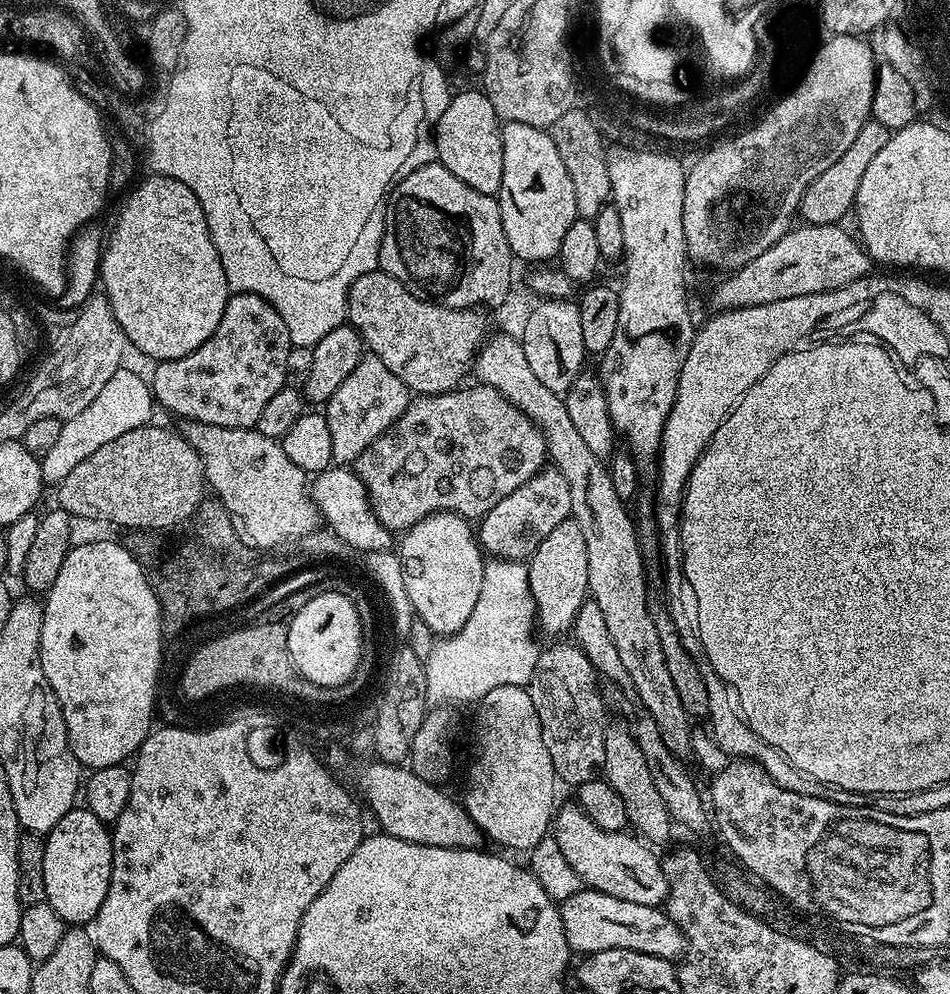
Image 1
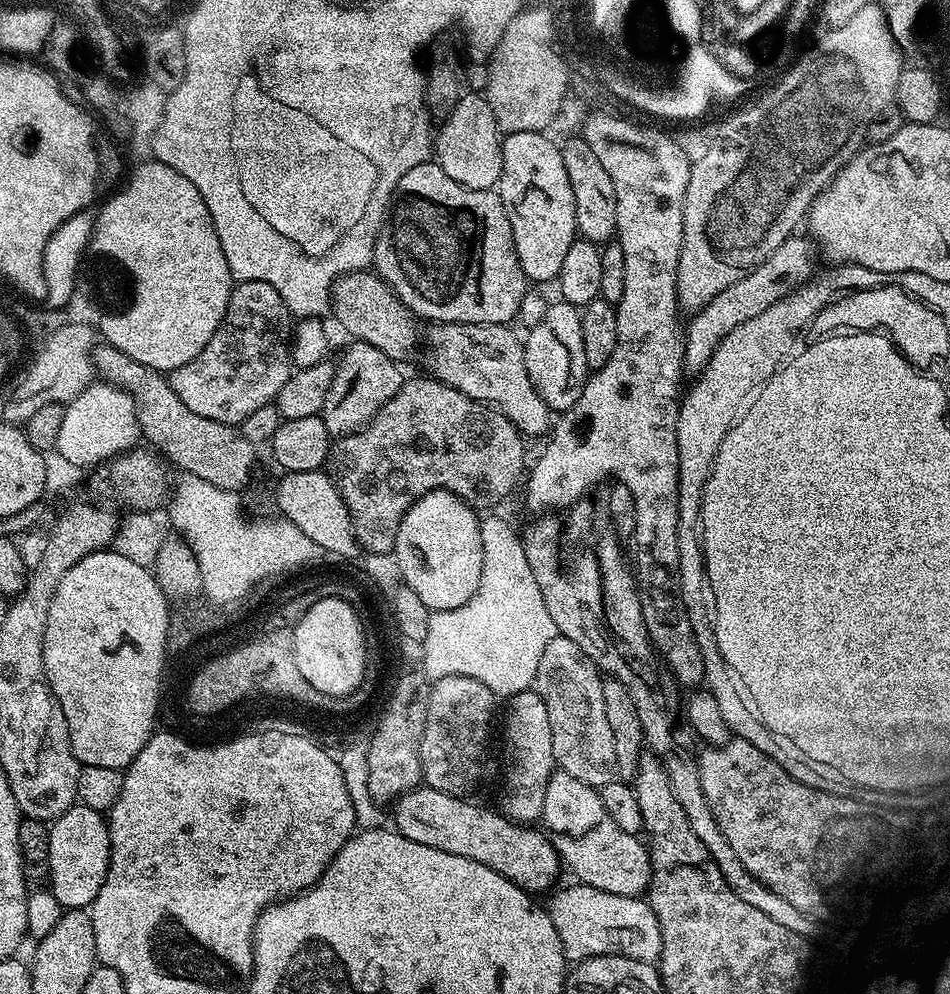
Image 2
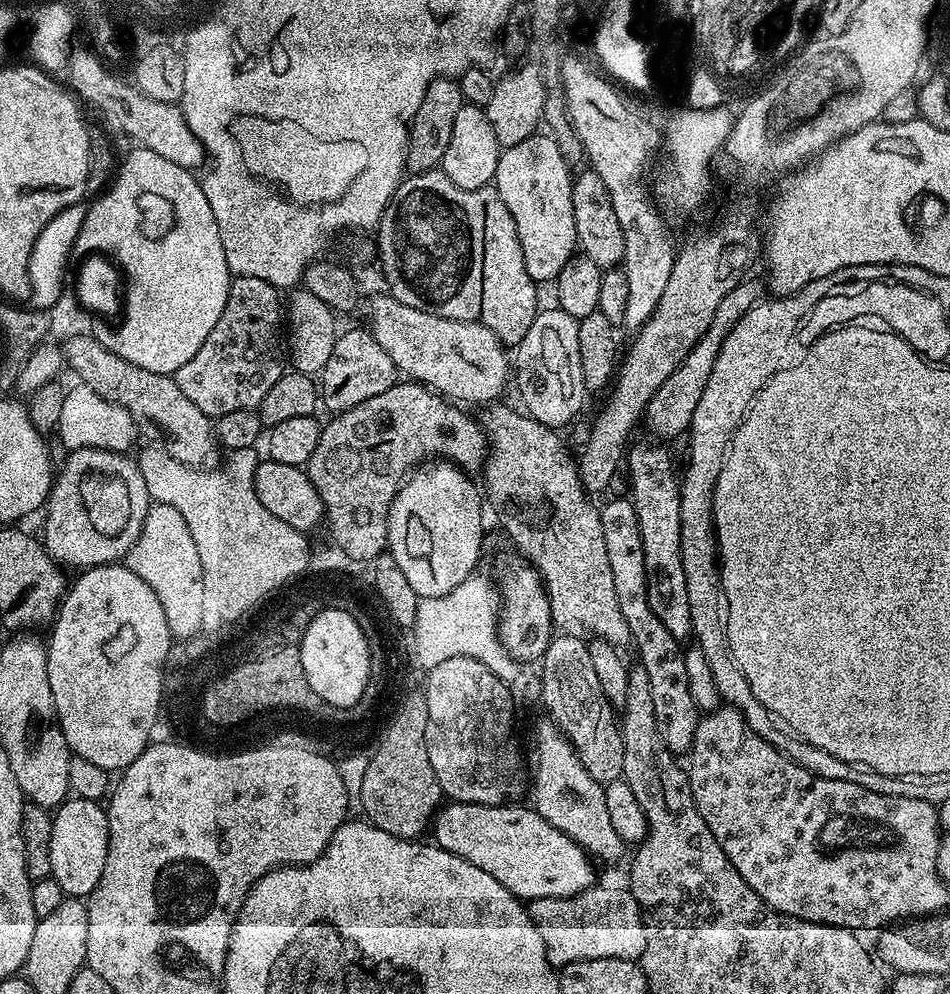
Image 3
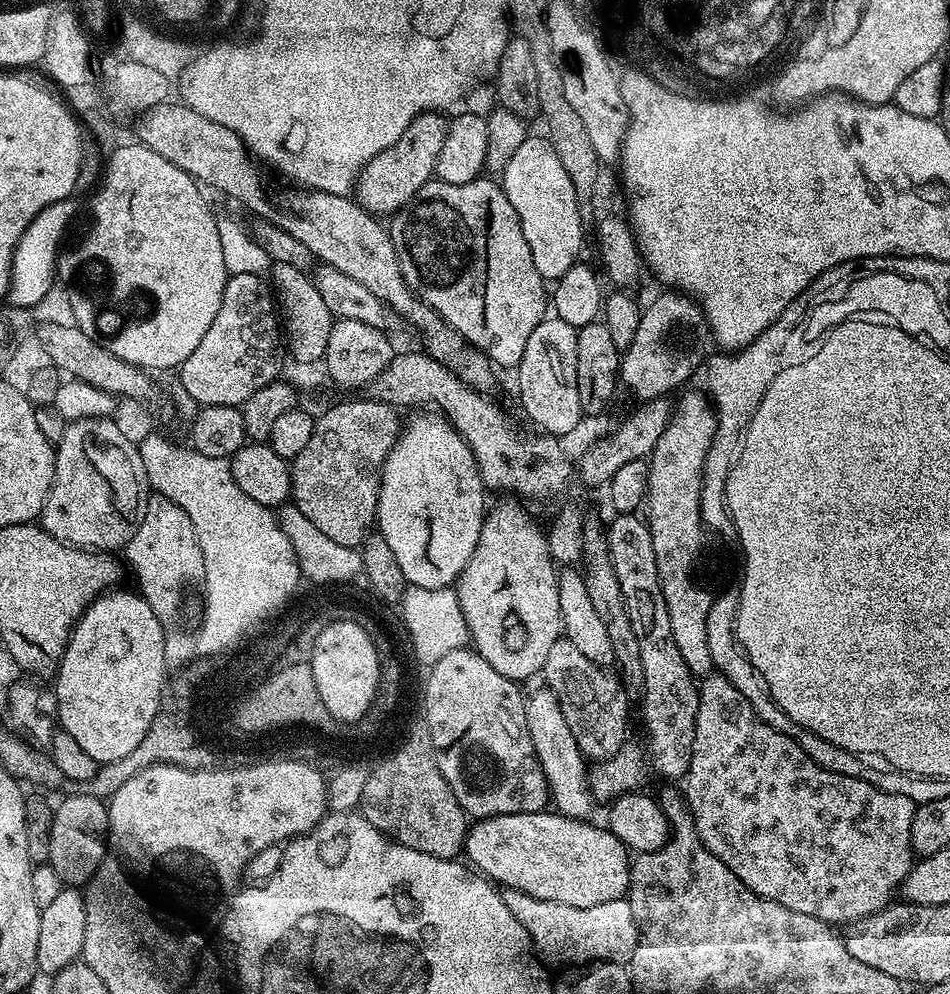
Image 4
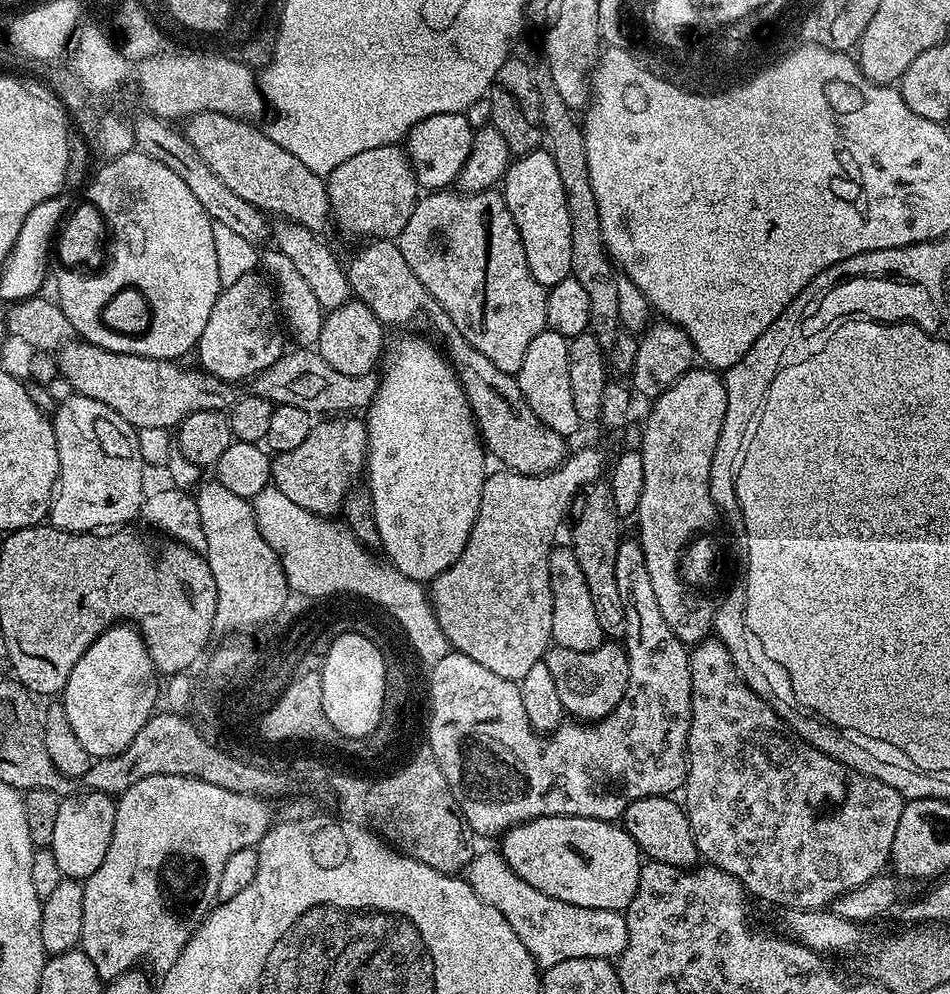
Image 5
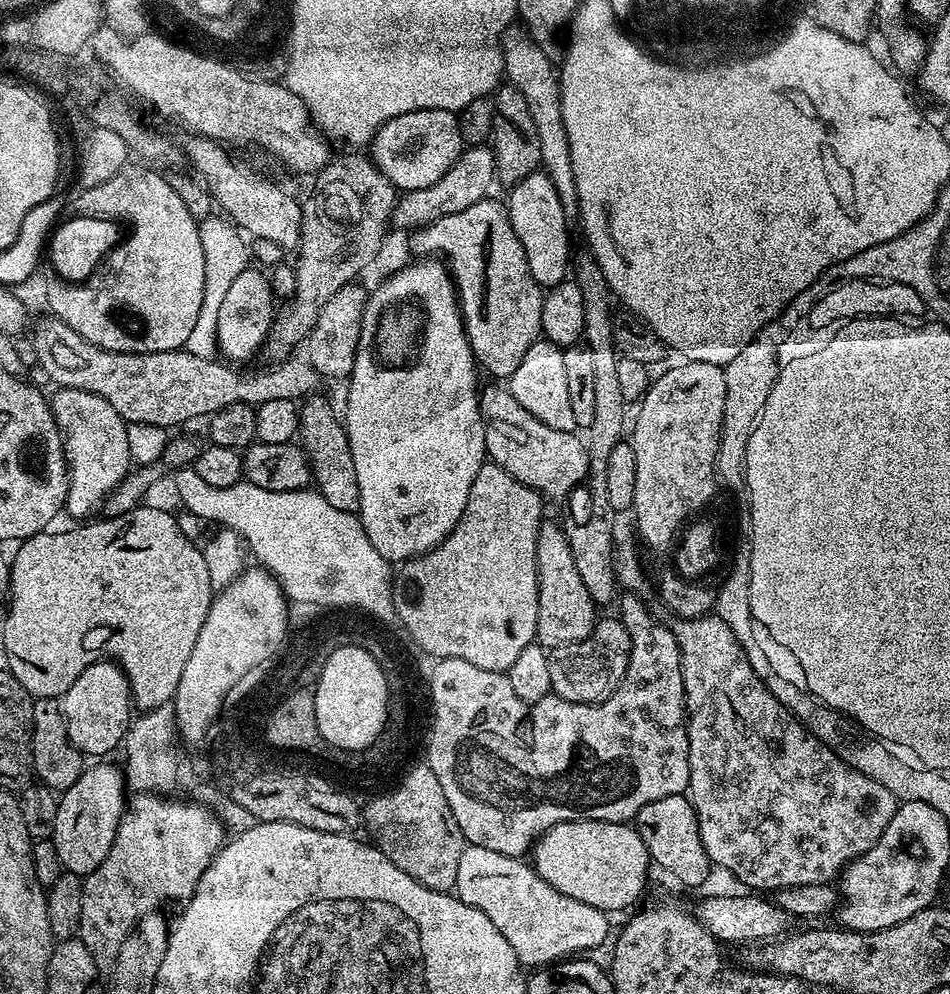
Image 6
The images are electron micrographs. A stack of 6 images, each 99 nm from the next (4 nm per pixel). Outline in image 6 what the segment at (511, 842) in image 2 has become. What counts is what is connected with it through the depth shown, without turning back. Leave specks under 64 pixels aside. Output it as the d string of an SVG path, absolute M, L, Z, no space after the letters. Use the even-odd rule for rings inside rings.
M567 820L554 826L534 845L536 873L554 890L615 914L619 908L631 909L644 892L650 857L642 838L631 823L615 824L605 820Z

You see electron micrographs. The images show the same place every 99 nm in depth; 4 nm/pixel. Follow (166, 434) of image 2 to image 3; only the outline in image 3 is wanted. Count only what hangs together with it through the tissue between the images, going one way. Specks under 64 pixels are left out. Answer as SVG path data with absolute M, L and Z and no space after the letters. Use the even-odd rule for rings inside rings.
M70 337L62 348L67 367L79 383L86 385L94 394L102 394L106 402L114 402L122 406L134 418L137 429L148 436L157 436L163 448L178 462L193 466L212 466L217 463L217 434L213 417L202 414L182 390L178 390L172 376L154 374L150 370L142 370L142 366L134 366L134 362L126 362L126 358L118 358L114 350L106 350L102 342L94 337Z

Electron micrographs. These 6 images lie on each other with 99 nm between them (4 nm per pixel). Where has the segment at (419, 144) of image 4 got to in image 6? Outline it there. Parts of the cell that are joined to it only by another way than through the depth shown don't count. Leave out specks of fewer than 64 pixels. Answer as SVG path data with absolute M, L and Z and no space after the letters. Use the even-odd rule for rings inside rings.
M367 155L340 156L329 159L328 165L315 177L316 185L312 193L302 200L302 226L300 227L300 247L294 269L296 271L296 289L286 302L279 305L272 321L272 329L268 332L266 352L272 355L273 361L279 362L293 355L292 347L303 341L310 334L314 322L318 322L318 314L334 290L353 283L359 272L364 272L372 264L372 259L380 252L384 244L384 235L390 229L392 212L396 208L398 190L376 169Z

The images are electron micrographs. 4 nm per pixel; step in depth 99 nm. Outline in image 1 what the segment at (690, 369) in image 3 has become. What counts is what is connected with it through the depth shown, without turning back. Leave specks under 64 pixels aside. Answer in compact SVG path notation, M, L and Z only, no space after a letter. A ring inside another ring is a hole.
M801 223L789 228L770 250L725 275L728 277L712 292L713 309L728 312L732 308L838 290L850 282L863 280L873 271L874 261L864 251L863 243L853 233L852 236L840 224Z

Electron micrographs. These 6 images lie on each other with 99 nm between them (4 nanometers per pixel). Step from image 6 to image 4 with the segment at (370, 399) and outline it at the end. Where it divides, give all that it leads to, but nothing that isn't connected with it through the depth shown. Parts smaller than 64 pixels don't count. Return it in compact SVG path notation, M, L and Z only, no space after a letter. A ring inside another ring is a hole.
M420 410L415 415L417 416L409 424L407 421L403 425L400 437L396 440L396 444L390 450L390 454L384 463L384 469L380 475L380 497L378 498L378 510L376 511L376 524L379 532L386 538L386 542L394 549L394 554L398 557L398 566L402 566L404 579L411 587L446 588L455 585L456 581L460 579L466 562L470 562L470 554L474 554L474 546L478 546L478 534L482 530L486 515L486 504L484 508L486 489L480 477L478 462L474 462L474 454L470 450L470 446L464 441L458 429L448 421L447 416L442 416L435 410Z

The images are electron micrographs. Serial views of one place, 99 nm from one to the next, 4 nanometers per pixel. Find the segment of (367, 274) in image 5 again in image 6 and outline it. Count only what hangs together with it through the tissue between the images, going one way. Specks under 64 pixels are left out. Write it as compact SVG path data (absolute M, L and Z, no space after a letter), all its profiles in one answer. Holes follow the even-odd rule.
M485 387L480 393L480 413L484 416L484 450L487 459L493 464L502 466L502 470L518 478L518 482L539 492L541 497L549 501L550 499L563 501L569 492L573 492L587 478L588 449L585 441L581 437L579 440L576 432L554 430L546 426L546 422L534 418L534 414L530 414L530 410L523 408L518 398L514 398L507 387L488 389Z

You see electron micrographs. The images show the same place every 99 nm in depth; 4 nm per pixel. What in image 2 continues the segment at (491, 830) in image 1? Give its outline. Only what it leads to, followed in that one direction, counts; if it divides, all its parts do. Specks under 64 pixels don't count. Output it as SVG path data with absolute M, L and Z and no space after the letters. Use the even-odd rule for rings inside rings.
M529 690L520 692L507 701L508 713L504 716L504 724L508 729L504 732L504 740L508 743L508 769L504 772L504 789L500 792L499 811L517 824L531 825L540 820L542 798L546 796L546 782L554 771L552 743L550 742L550 718L546 714L546 702L542 702L539 692Z

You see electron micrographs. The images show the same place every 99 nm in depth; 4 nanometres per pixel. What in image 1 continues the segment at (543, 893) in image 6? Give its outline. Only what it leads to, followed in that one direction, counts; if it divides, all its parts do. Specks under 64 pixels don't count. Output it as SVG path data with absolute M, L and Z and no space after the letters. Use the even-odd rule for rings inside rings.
M581 890L563 901L559 909L562 930L566 930L566 942L573 953L638 950L670 961L684 955L686 945L682 930L668 917L663 907L638 906L638 902L622 902L622 898L614 898L610 894Z

